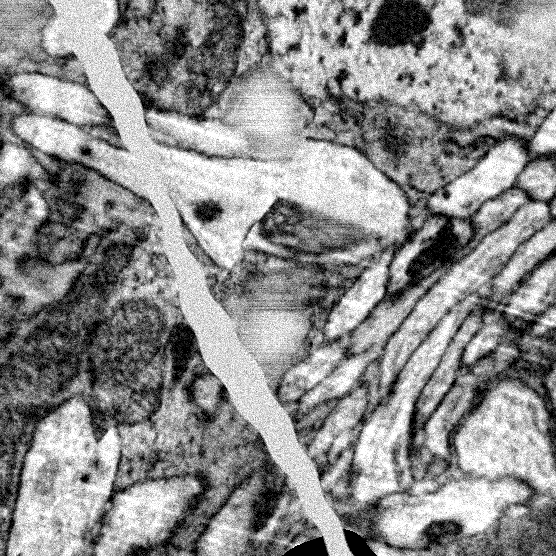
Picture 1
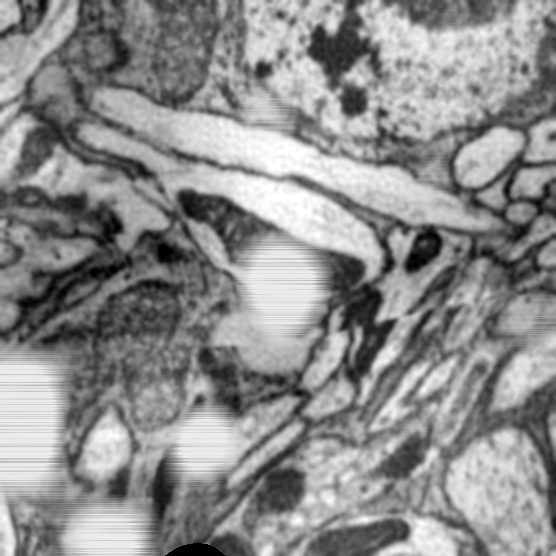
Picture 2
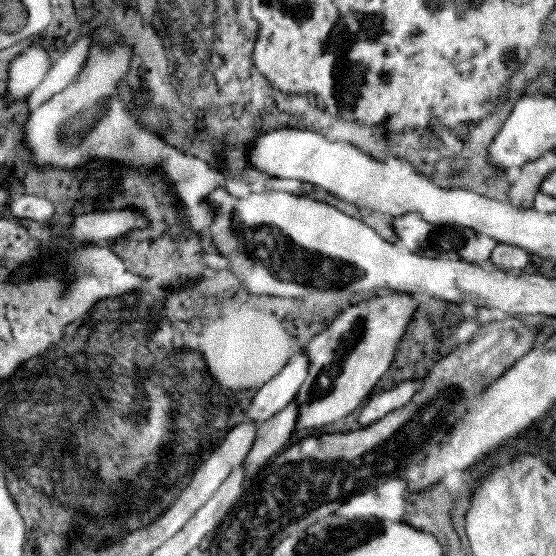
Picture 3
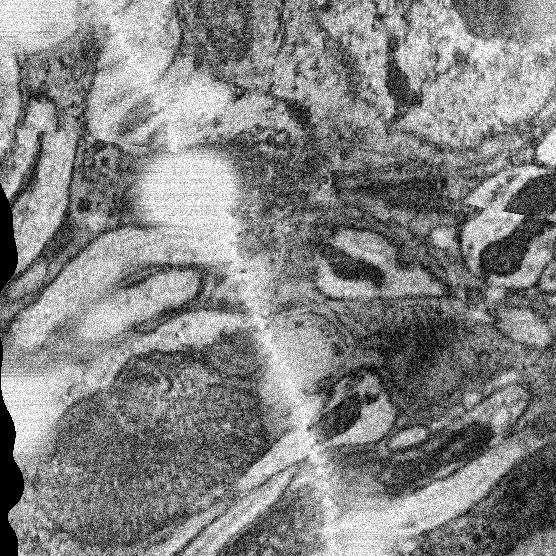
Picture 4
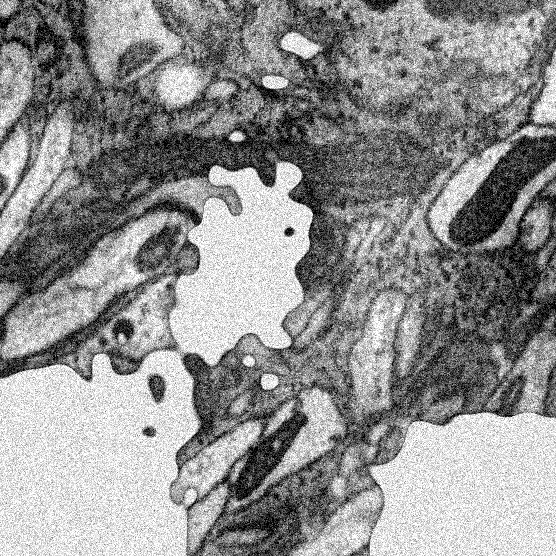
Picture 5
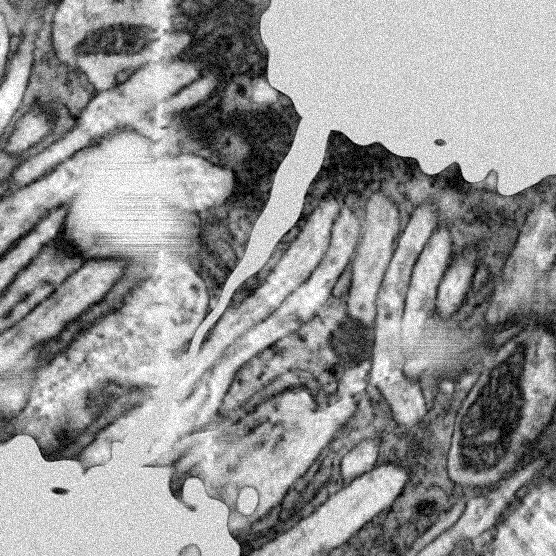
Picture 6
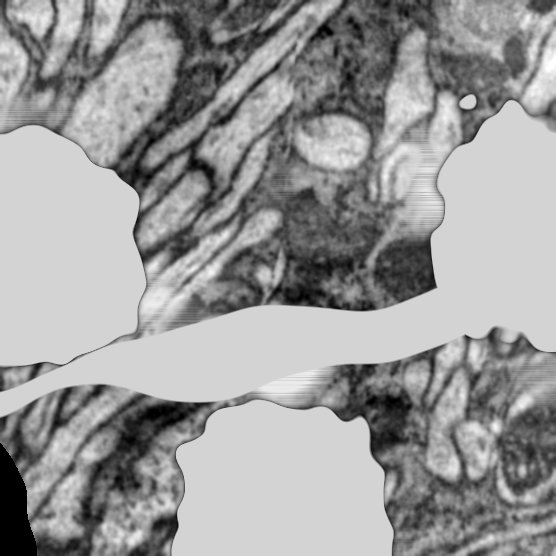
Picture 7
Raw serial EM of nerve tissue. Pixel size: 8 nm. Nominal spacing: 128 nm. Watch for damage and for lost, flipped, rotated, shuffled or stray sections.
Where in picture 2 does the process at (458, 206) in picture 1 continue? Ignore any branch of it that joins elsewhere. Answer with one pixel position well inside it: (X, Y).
(482, 160)

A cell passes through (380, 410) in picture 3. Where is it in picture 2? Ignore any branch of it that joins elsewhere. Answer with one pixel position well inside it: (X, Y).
(436, 380)

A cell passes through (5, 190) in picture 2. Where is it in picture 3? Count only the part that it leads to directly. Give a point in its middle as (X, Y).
(86, 120)

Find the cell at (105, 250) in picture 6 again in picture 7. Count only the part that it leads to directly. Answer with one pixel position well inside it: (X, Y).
(222, 149)

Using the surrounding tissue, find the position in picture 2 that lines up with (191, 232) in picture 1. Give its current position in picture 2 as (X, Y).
(177, 225)

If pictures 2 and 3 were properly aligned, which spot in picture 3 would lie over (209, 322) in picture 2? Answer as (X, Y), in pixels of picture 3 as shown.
(204, 329)

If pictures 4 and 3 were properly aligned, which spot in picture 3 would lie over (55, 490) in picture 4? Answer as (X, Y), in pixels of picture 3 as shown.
(44, 459)

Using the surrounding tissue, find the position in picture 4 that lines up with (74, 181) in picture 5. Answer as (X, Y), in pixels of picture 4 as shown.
(122, 206)

